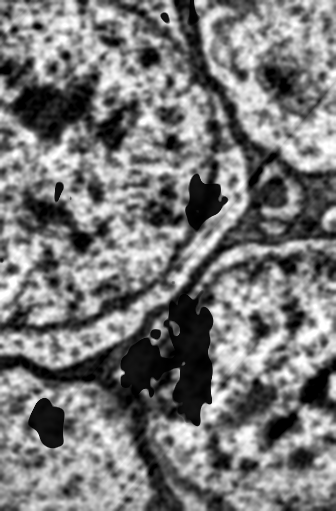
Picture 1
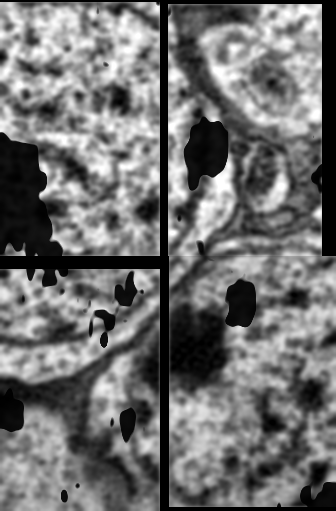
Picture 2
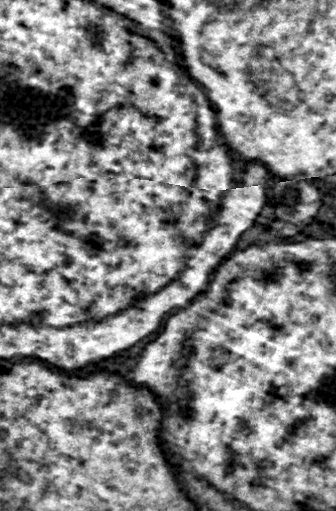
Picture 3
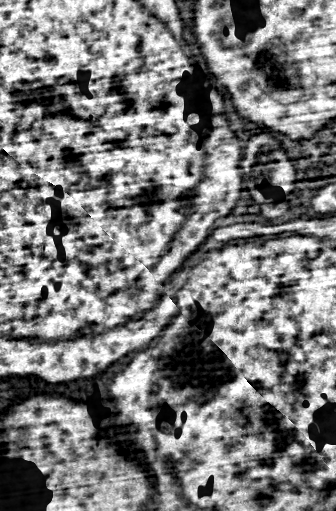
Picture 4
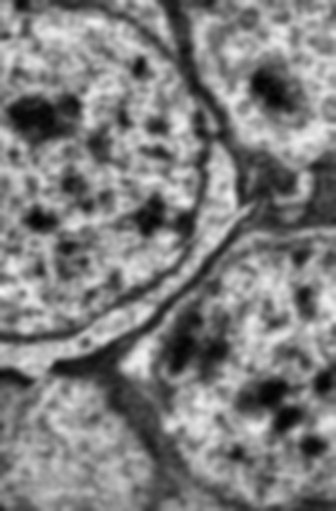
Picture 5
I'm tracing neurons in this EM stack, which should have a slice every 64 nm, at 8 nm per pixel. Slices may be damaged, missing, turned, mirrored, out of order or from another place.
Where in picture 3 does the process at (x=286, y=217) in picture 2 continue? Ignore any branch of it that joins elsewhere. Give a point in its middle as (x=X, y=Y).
(x=281, y=230)

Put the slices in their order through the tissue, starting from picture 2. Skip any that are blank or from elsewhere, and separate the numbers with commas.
2, 4, 5, 1, 3

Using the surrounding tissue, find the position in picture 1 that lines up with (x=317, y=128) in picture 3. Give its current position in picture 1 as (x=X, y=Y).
(x=333, y=127)

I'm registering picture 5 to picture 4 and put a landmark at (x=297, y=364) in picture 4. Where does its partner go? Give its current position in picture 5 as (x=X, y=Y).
(x=319, y=366)

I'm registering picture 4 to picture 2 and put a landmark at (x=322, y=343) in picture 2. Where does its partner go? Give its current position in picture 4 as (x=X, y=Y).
(x=310, y=336)

